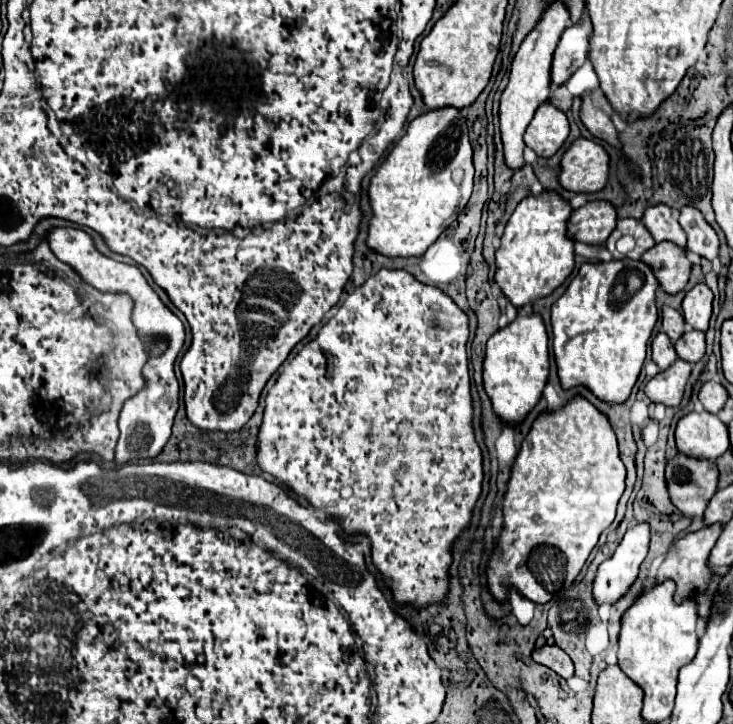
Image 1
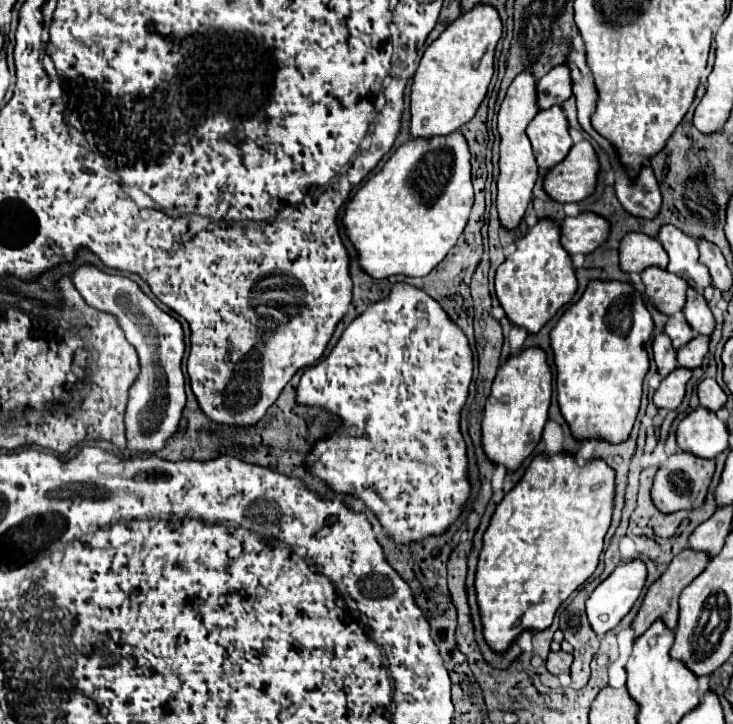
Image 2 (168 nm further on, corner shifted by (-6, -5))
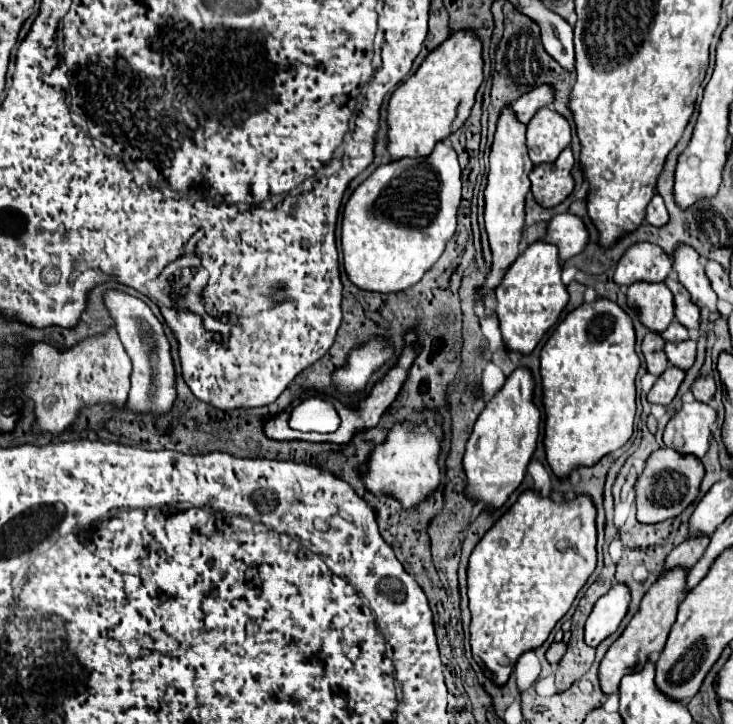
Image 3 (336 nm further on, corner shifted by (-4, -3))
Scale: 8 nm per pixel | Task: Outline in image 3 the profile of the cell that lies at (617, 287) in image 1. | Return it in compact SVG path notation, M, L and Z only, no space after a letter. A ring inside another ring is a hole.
M597 299L571 311L541 349L541 385L545 407L545 457L555 477L565 479L579 467L599 463L607 453L623 447L633 435L635 419L635 375L639 357L635 353L635 331L631 317L613 301Z

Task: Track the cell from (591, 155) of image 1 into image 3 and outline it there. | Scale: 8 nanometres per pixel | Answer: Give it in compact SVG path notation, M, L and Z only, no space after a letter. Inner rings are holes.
M567 147L555 163L541 163L535 165L529 179L531 179L531 193L541 207L555 207L567 199L573 191L573 151Z

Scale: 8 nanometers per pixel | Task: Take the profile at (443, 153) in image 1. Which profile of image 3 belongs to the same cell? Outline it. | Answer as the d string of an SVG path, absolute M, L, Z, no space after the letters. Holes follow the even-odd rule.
M439 141L435 145L431 157L425 157L425 159L421 159L421 157L419 159L409 159L407 157L407 159L395 161L395 163L381 165L367 181L363 181L353 191L353 195L349 197L349 201L345 205L345 211L343 211L343 221L341 221L341 251L343 251L343 267L345 267L345 273L347 273L349 281L355 287L363 289L363 291L375 291L375 293L399 293L399 291L409 289L417 281L421 281L421 277L425 275L425 271L441 257L441 253L445 249L445 243L455 235L459 203L461 203L461 167L459 167L459 161L457 161L457 153L453 153L453 147L449 145L449 141Z

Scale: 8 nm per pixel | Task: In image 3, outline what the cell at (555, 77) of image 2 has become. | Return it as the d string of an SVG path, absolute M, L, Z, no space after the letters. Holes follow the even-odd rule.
M541 85L541 89L533 89L533 93L525 93L523 97L519 97L511 107L513 107L513 113L515 113L517 121L527 125L529 119L541 107L549 105L549 101L553 101L553 89L549 89L549 85Z

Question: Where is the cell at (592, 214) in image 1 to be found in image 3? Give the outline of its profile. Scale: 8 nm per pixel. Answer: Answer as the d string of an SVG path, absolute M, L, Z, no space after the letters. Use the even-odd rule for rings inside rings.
M563 213L555 215L547 225L547 235L543 241L555 245L559 249L559 261L561 265L581 253L589 241L589 233L583 225L583 221L577 215Z

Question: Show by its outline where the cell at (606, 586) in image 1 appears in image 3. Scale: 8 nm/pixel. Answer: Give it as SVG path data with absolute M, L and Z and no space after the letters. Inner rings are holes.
M615 583L611 591L595 603L585 625L585 643L597 647L603 639L615 633L627 613L629 601L631 601L629 589L621 583Z

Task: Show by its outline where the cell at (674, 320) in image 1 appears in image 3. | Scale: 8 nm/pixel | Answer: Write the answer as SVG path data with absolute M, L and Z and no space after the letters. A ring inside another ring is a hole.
M673 321L673 323L661 333L661 337L663 337L665 341L673 341L673 343L677 343L677 341L685 341L685 339L689 339L689 333L687 333L687 329L685 329L679 321Z

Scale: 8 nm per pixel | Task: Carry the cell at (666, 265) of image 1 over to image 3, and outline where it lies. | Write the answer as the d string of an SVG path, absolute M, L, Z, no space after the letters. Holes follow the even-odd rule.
M665 283L631 285L627 305L639 311L639 321L653 333L663 333L673 319L673 295Z

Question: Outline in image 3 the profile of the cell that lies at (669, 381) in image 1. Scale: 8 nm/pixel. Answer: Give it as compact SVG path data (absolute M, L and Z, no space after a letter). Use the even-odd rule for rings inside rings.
M669 365L655 381L655 385L651 387L651 391L647 393L647 401L649 403L661 403L661 405L669 405L673 401L673 397L677 395L677 389L681 385L685 377L685 371Z

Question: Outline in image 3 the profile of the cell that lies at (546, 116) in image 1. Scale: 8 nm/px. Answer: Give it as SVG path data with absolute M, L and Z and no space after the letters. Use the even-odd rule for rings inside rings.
M541 107L527 125L527 149L535 165L553 163L569 143L569 123L549 107Z

